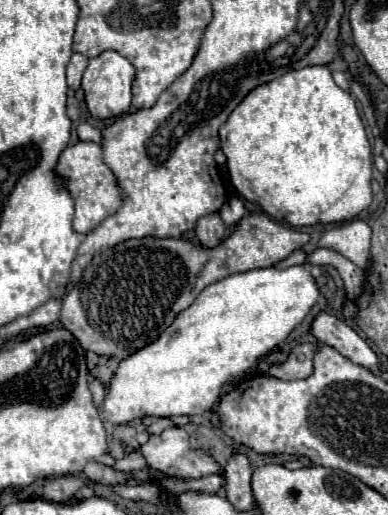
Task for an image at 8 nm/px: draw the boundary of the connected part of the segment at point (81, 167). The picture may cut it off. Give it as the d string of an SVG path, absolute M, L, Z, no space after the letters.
M77 141L75 145L67 147L57 165L55 175L59 175L65 183L65 189L75 201L75 215L73 215L73 229L77 233L89 233L93 227L97 227L103 219L113 215L121 207L121 193L119 187L111 175L111 171L105 167L101 159L101 147L97 143L85 143Z

